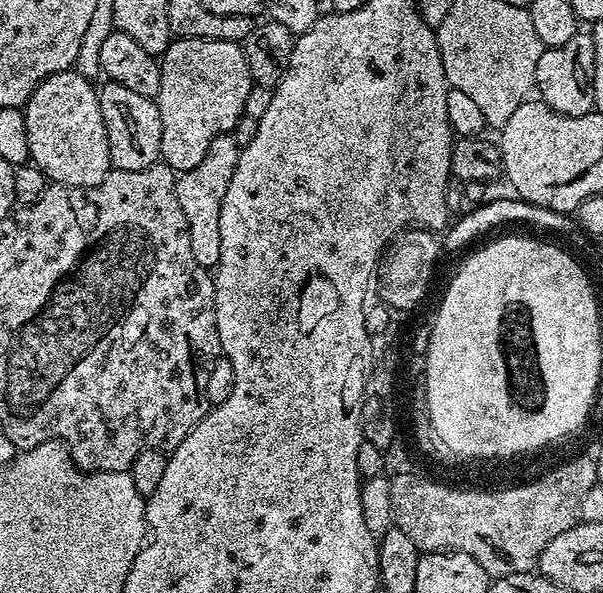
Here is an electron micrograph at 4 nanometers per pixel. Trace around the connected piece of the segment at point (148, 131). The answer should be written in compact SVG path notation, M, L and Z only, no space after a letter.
M104 81L104 86L98 87L99 103L101 104L101 120L105 120L105 132L109 140L109 156L112 167L116 170L128 170L137 172L141 168L149 168L157 161L160 161L161 152L161 112L156 99L149 96L141 96L131 89L125 88L125 84Z

